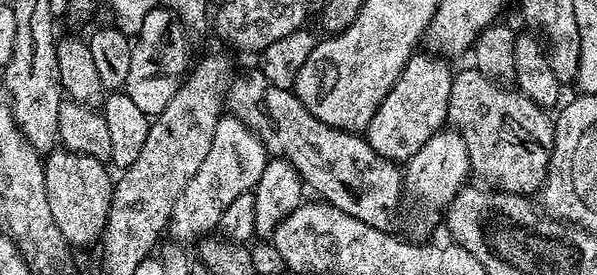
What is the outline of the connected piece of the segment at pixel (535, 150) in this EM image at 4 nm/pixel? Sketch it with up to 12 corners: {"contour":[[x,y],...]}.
{"contour":[[466,67],[447,119],[484,186],[531,195],[552,114]]}

